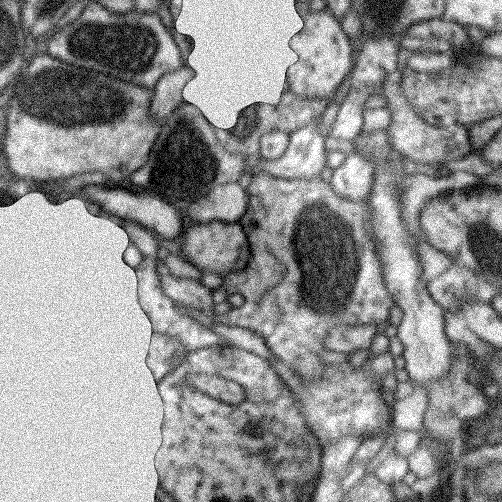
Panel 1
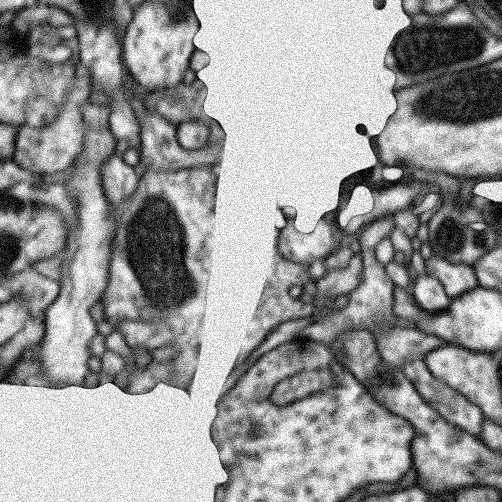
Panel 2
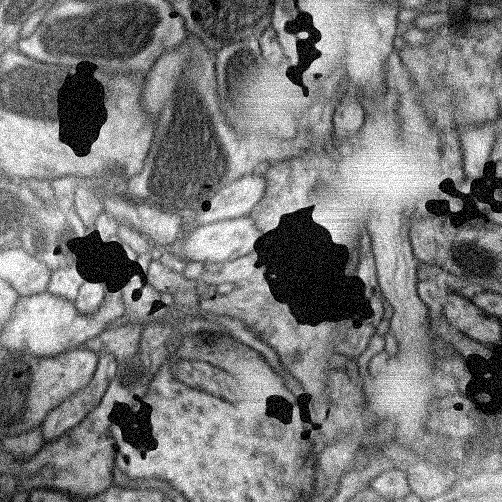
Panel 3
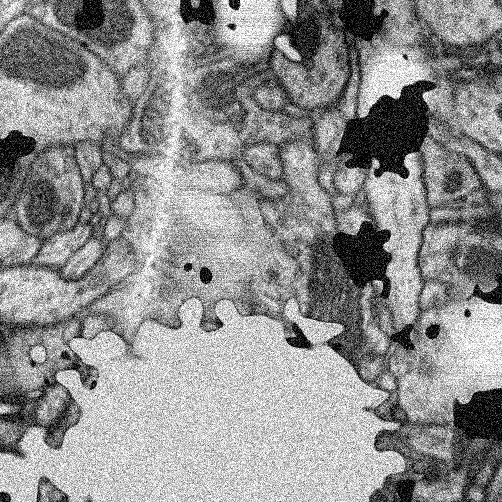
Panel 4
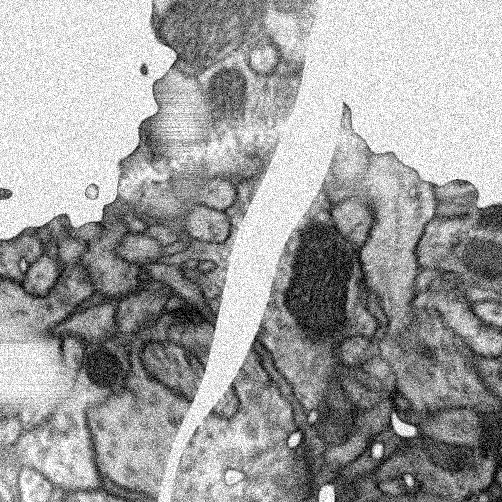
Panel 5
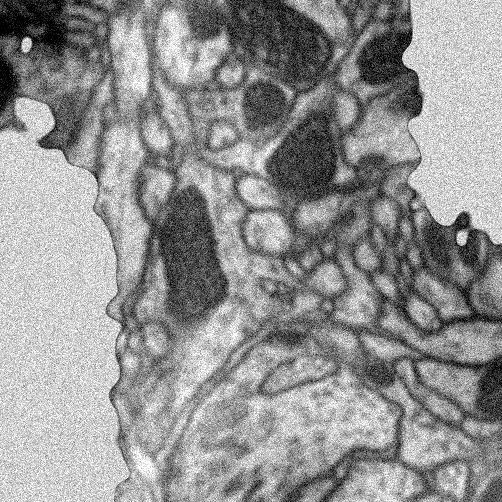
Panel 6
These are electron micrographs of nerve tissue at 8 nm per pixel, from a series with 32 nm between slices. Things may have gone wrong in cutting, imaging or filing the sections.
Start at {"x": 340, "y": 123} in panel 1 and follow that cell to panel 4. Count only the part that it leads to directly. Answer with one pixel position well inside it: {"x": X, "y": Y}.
{"x": 347, "y": 183}

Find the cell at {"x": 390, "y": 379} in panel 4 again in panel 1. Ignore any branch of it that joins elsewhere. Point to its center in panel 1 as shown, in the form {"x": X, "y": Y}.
{"x": 343, "y": 402}

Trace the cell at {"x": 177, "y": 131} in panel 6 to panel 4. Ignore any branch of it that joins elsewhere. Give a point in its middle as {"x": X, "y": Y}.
{"x": 332, "y": 131}

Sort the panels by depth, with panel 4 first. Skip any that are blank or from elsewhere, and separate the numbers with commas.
4, 5, 6, 3, 2, 1

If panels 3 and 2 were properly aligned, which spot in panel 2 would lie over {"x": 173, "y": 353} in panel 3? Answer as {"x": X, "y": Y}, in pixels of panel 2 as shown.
{"x": 337, "y": 359}

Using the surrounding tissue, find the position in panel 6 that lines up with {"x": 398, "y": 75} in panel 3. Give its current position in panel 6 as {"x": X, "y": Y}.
{"x": 105, "y": 92}

